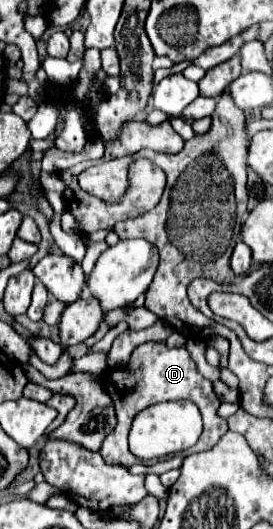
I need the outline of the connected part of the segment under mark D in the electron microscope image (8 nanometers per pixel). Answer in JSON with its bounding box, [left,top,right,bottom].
[99,343,227,467]

